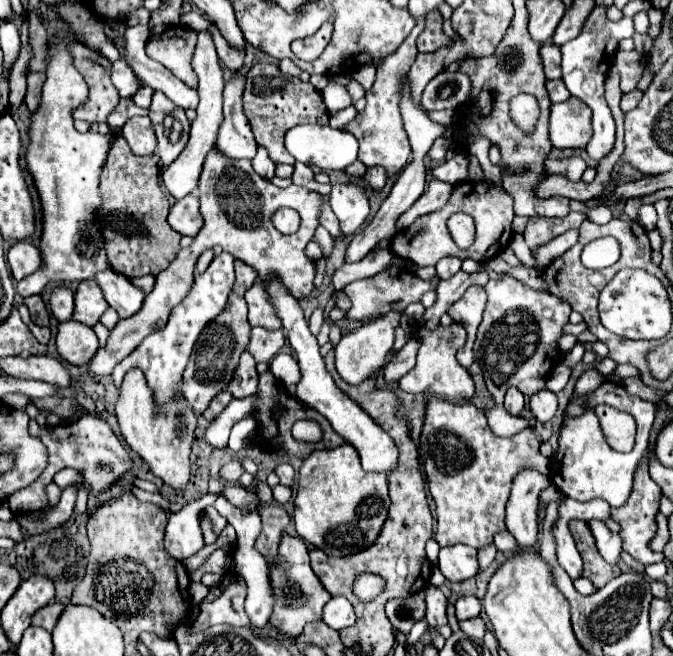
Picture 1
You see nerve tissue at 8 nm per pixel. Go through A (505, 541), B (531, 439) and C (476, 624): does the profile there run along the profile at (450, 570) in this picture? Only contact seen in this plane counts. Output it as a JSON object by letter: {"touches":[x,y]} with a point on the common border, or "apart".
{"A":"apart","B":{"touches":[460,543]},"C":"apart"}

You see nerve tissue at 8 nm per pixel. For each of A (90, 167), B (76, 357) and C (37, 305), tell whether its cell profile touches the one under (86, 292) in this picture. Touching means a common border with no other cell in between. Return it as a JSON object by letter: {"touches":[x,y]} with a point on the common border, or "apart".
{"A":{"touches":[83,280]},"B":{"touches":[81,322]},"C":"apart"}

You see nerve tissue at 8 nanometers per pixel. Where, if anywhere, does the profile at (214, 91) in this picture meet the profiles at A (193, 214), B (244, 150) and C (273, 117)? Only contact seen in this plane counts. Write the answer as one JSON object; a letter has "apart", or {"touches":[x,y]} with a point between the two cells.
{"A":{"touches":[185,195]},"B":{"touches":[222,114]},"C":"apart"}

